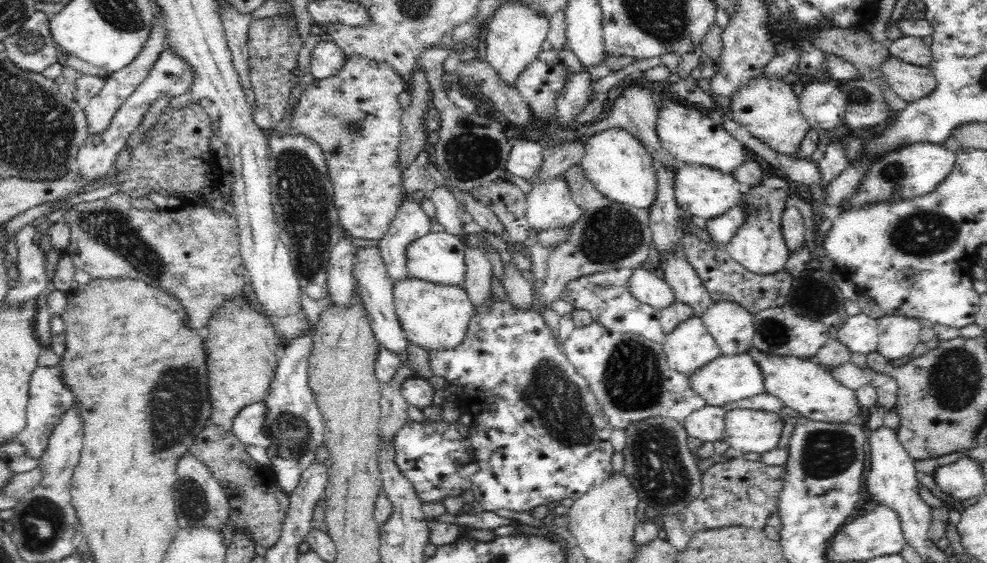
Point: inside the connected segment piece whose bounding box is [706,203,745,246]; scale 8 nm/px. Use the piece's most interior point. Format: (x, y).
(721, 229)

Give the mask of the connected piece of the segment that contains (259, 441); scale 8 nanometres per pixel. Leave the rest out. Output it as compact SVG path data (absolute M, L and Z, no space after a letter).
M263 401L244 407L233 418L233 433L245 445L263 446L271 445L271 437L266 432L265 426L265 404Z

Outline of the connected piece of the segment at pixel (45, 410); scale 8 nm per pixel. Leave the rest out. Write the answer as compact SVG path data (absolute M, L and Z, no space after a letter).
M37 366L31 374L29 382L29 397L27 404L27 423L25 427L13 436L11 442L18 442L26 448L25 456L28 458L40 458L46 450L49 436L56 428L58 420L72 408L75 402L75 396L68 388L68 385L61 378L61 367L55 366Z

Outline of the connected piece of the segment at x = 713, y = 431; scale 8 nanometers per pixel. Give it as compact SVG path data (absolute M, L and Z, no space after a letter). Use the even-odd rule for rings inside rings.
M706 405L691 412L685 418L684 427L689 436L702 442L714 442L723 439L726 409L721 406Z

